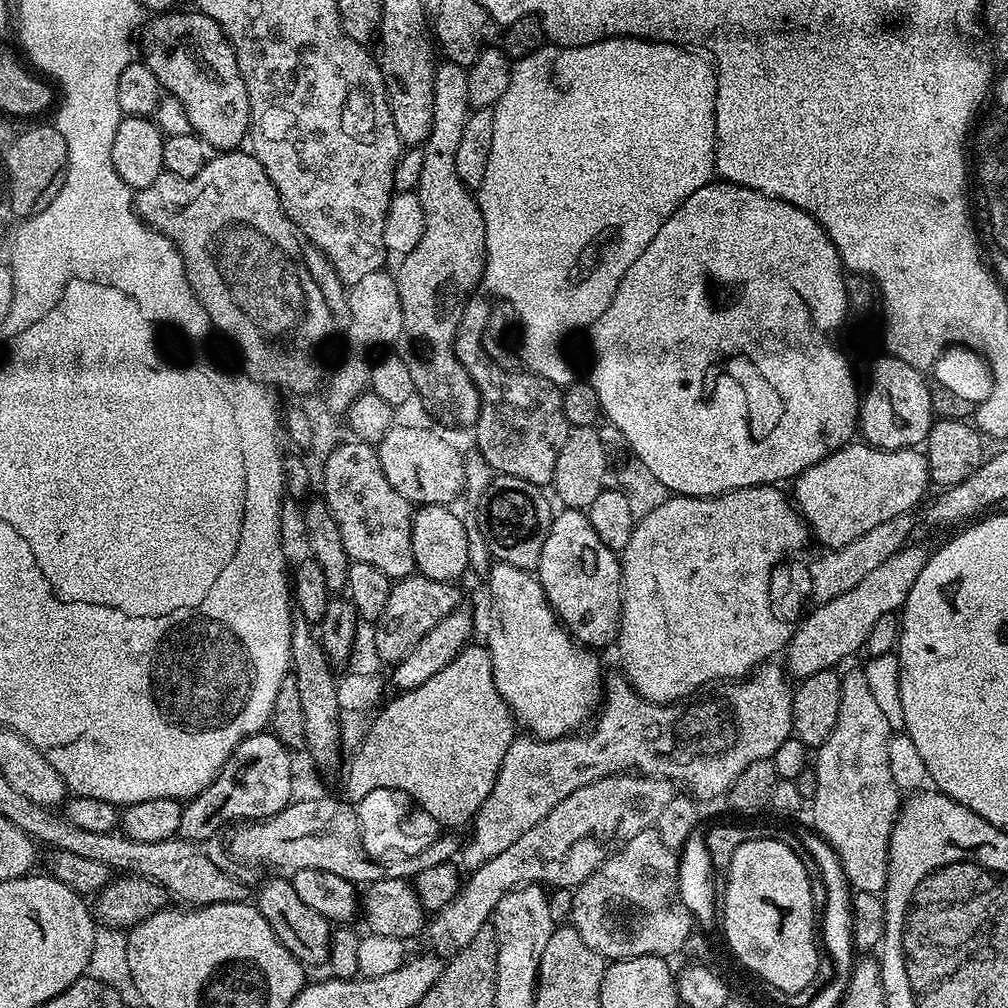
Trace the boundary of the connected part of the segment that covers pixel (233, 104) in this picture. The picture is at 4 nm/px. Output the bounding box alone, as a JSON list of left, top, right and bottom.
[138,10,252,152]

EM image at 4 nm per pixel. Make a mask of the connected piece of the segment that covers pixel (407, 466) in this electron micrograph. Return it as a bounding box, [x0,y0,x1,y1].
[378,424,464,506]

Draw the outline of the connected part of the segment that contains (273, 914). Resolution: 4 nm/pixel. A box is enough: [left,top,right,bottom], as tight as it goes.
[254,874,333,966]

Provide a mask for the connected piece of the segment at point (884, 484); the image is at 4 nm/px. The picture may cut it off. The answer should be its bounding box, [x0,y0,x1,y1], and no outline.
[794,442,930,549]

